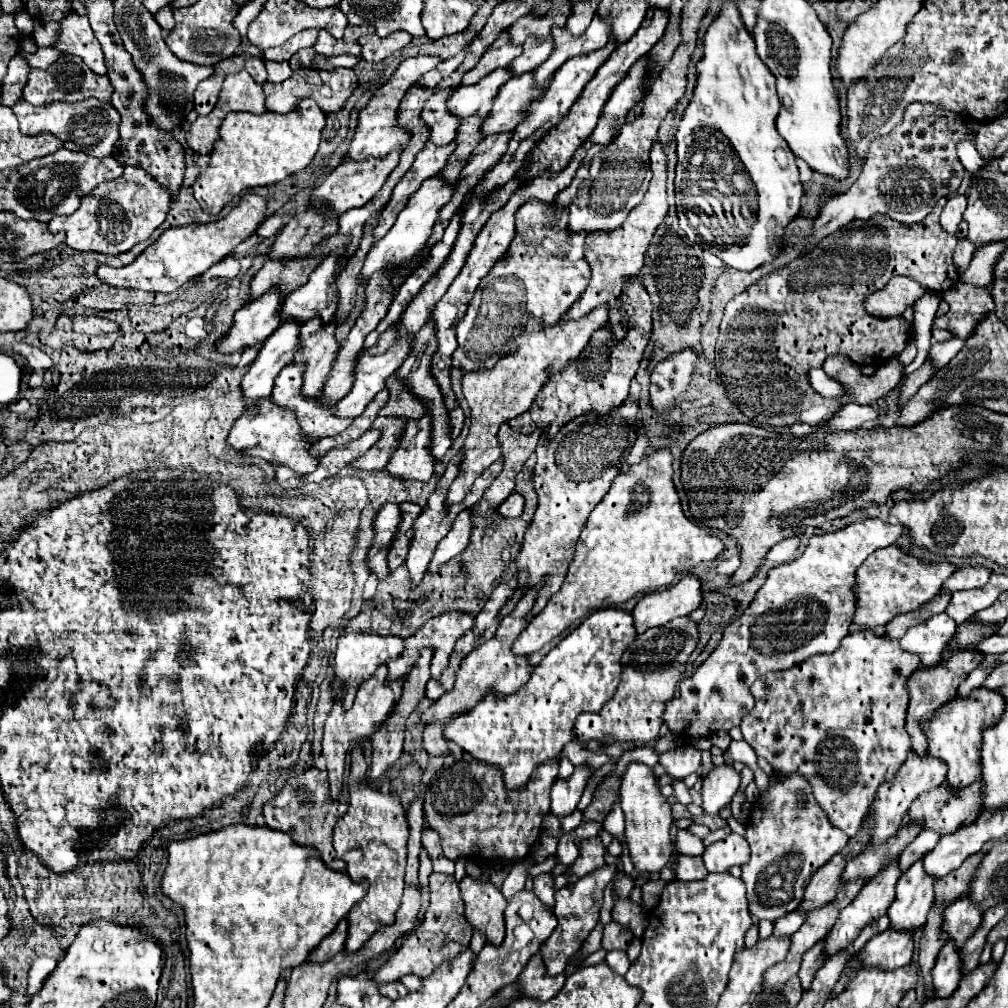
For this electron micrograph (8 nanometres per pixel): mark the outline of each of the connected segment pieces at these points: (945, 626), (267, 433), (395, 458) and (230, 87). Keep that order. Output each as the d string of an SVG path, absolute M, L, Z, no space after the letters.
M938 614L926 620L924 624L918 624L918 628L910 628L902 640L900 646L906 652L914 652L920 656L920 666L938 666L942 660L942 654L950 646L950 640L954 640L956 632L954 620L950 620L948 614Z
M270 398L260 400L256 412L244 412L234 422L234 426L228 434L228 446L234 452L242 452L242 454L250 454L254 458L262 458L262 460L266 460L274 466L288 466L298 476L308 476L310 472L314 472L316 466L318 466L318 460L320 460L320 458L314 458L314 456L308 454L310 444L300 434L296 416L292 412L282 410L276 404L272 404Z
M424 414L418 422L408 422L400 444L390 456L386 470L402 480L430 480L434 474L434 460L428 454L430 444L430 416Z
M246 70L226 76L218 102L226 104L228 112L246 110L252 114L262 114L266 110L262 86L258 86Z

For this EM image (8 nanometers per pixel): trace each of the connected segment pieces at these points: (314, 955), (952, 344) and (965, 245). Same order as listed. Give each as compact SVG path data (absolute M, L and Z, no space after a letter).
M344 918L344 920L338 922L336 930L330 936L326 936L322 940L322 944L318 944L318 948L314 948L314 952L310 952L308 962L326 962L326 960L334 958L338 952L342 952L346 932L348 932L348 924L346 924L346 918Z
M952 338L948 342L932 342L932 346L928 350L928 360L932 362L934 370L938 370L938 368L946 366L952 360L952 356L958 354L960 348L962 348L962 340L958 340L958 338Z
M962 238L958 240L958 246L956 246L956 252L954 252L954 264L960 272L964 272L970 264L970 258L972 258L972 252L974 252L974 244L970 244L968 238Z

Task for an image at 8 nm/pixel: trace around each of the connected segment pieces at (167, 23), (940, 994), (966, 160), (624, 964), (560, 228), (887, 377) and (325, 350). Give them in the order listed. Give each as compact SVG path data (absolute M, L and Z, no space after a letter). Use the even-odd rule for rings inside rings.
M162 8L162 12L156 12L154 18L156 18L156 22L158 22L164 30L174 28L174 18L172 18L172 10L170 10L170 8Z
M952 942L944 944L930 974L932 974L932 996L934 998L946 998L958 988L958 982L962 978L960 956Z
M972 132L970 136L966 136L966 140L958 142L958 158L962 162L962 166L972 174L976 176L978 170L982 168L982 158L976 150L976 134Z
M608 952L606 954L606 964L618 974L618 976L624 976L626 974L626 968L630 968L630 962L626 958L626 952Z
M528 200L522 208L516 212L516 236L502 260L494 264L494 268L480 280L474 298L468 304L466 316L458 322L458 348L452 354L452 366L460 368L464 374L480 370L480 368L492 368L502 356L516 350L514 334L522 332L526 320L530 316L538 318L542 326L550 328L550 324L556 324L566 310L578 300L578 296L586 290L590 280L590 268L584 262L584 238L586 234L570 234L566 230L568 226L568 210L562 212L562 218L554 220L554 214L550 210L550 202L540 200ZM548 250L566 250L562 256L550 254Z
M910 342L898 358L886 360L872 376L864 376L860 372L860 366L856 366L854 362L850 362L850 358L842 354L826 358L822 370L844 388L844 394L840 396L844 402L872 402L900 382L904 364L910 364L914 358L916 358L916 344Z
M318 320L306 322L300 326L300 350L294 356L294 362L306 364L302 396L318 396L318 390L324 386L326 374L336 358L340 346L336 346L336 338L332 330L334 324L326 324L320 328Z

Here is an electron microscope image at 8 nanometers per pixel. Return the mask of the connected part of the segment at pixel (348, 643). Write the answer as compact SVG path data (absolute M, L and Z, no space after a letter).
M344 634L338 638L338 648L334 654L334 680L332 680L332 698L342 704L344 710L352 708L354 694L358 686L368 680L378 666L386 664L388 660L396 660L404 650L402 638L398 636L374 636L374 634Z

